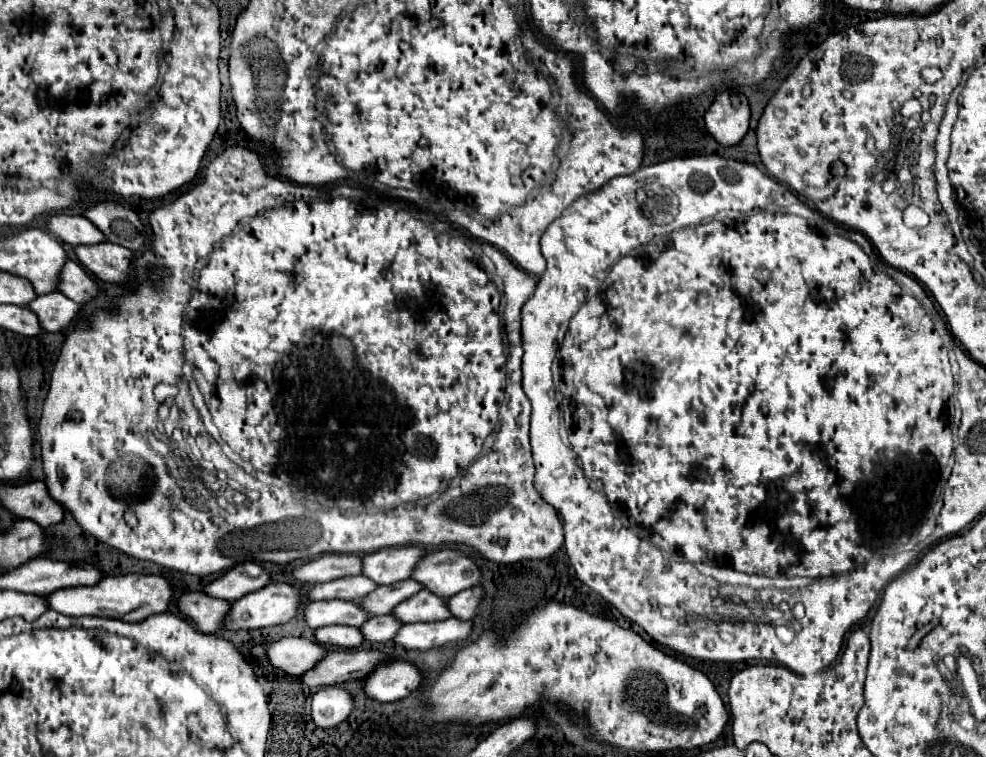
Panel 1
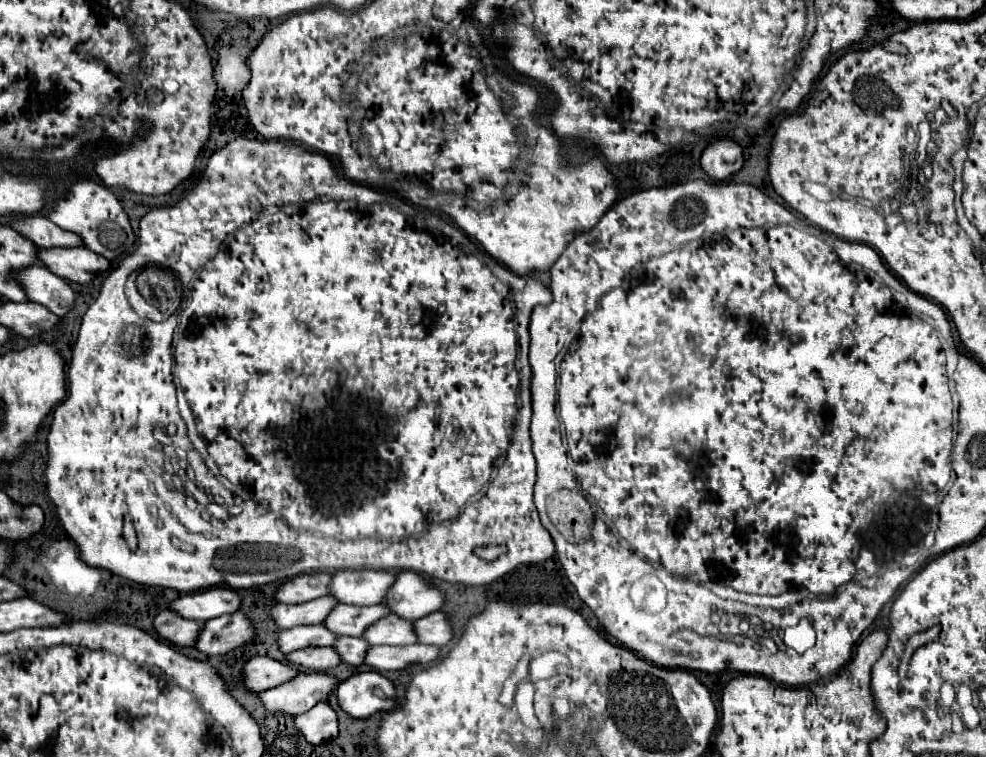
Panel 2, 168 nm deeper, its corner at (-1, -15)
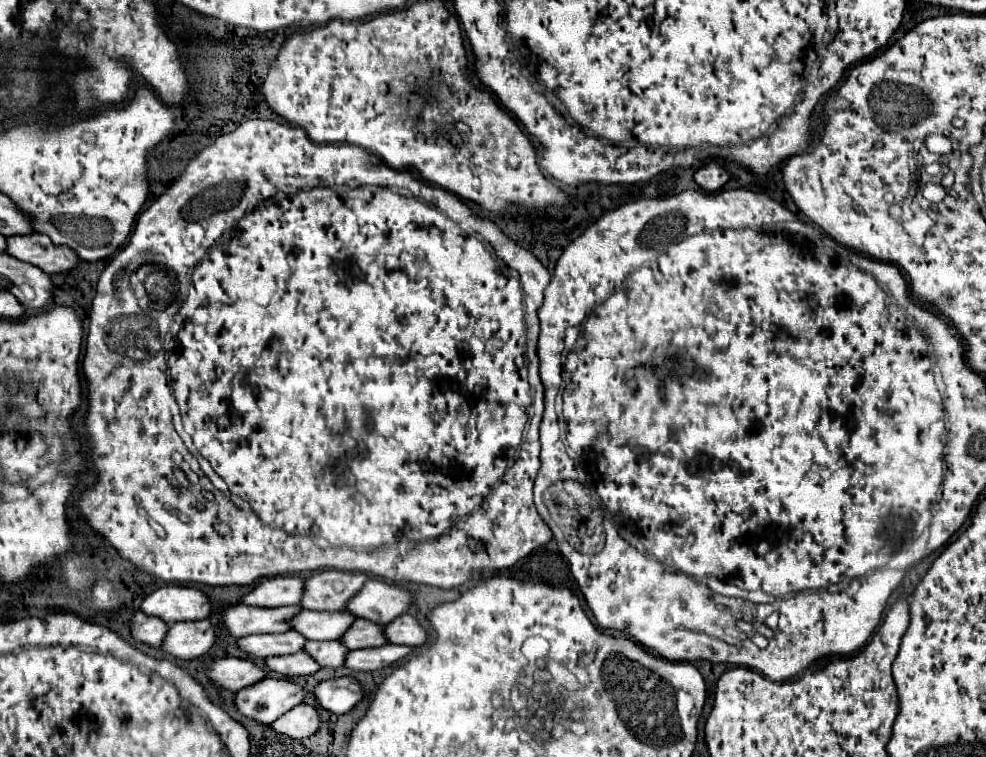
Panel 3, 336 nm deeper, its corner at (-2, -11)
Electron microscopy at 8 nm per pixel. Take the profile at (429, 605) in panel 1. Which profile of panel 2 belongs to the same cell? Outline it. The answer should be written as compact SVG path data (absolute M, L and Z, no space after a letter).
M390 613L388 617L376 621L368 631L362 635L370 645L406 645L404 641L414 641L414 631L410 631L408 619Z

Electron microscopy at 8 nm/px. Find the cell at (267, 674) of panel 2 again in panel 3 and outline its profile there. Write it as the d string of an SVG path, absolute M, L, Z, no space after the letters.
M225 657L225 659L215 659L209 665L207 677L215 687L221 687L227 691L239 691L239 689L263 679L265 669L259 669L249 659Z

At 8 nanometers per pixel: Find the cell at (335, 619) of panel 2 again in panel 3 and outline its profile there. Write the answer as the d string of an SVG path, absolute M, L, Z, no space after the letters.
M299 609L299 615L291 619L291 629L299 631L305 639L325 641L325 639L339 639L353 621L355 619L345 611L329 613L329 611Z

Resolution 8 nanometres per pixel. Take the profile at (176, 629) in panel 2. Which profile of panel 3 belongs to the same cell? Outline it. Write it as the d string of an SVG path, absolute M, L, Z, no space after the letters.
M135 611L129 621L129 633L137 643L145 643L149 647L159 647L165 633L167 633L167 623L155 617L147 617L141 611Z

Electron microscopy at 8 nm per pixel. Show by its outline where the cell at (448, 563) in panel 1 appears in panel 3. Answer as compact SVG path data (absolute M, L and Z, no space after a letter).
M367 579L361 591L349 599L343 611L351 613L357 619L367 619L377 625L387 625L391 619L399 617L411 605L411 593L403 587Z

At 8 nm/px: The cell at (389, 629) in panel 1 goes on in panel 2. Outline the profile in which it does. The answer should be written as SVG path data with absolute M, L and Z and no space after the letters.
M340 637L334 643L334 649L340 653L344 663L358 667L364 663L364 657L366 657L366 651L370 649L370 645L362 637Z

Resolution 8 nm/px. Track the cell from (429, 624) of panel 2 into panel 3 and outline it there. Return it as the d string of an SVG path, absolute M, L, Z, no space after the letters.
M407 613L399 615L391 623L383 625L383 635L389 643L395 645L409 645L409 647L419 647L425 643L425 631L423 627Z

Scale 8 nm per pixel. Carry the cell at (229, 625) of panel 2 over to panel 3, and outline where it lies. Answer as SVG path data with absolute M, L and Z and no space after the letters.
M207 619L175 623L167 629L167 635L161 643L161 651L177 659L195 659L207 653L213 641L215 641L215 633Z

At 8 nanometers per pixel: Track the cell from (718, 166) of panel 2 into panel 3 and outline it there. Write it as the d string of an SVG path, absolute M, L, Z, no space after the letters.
M715 161L703 165L697 173L695 173L695 183L707 191L707 193L715 193L719 191L725 183L729 181L729 173Z

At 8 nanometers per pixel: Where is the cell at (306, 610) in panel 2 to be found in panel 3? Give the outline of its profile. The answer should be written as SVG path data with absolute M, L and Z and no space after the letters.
M231 605L223 611L223 627L233 637L245 637L253 633L283 633L289 631L289 619L299 607L249 607Z

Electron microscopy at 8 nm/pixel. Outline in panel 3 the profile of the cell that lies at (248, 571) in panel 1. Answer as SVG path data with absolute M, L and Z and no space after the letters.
M165 585L145 597L141 611L151 617L163 619L167 625L177 621L199 621L207 619L211 603L205 593L195 587Z

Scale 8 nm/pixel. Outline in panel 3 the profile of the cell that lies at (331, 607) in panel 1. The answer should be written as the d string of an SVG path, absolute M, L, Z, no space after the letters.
M285 631L279 635L247 635L237 639L239 651L249 657L271 657L271 655L291 655L305 645L303 635L295 631Z

